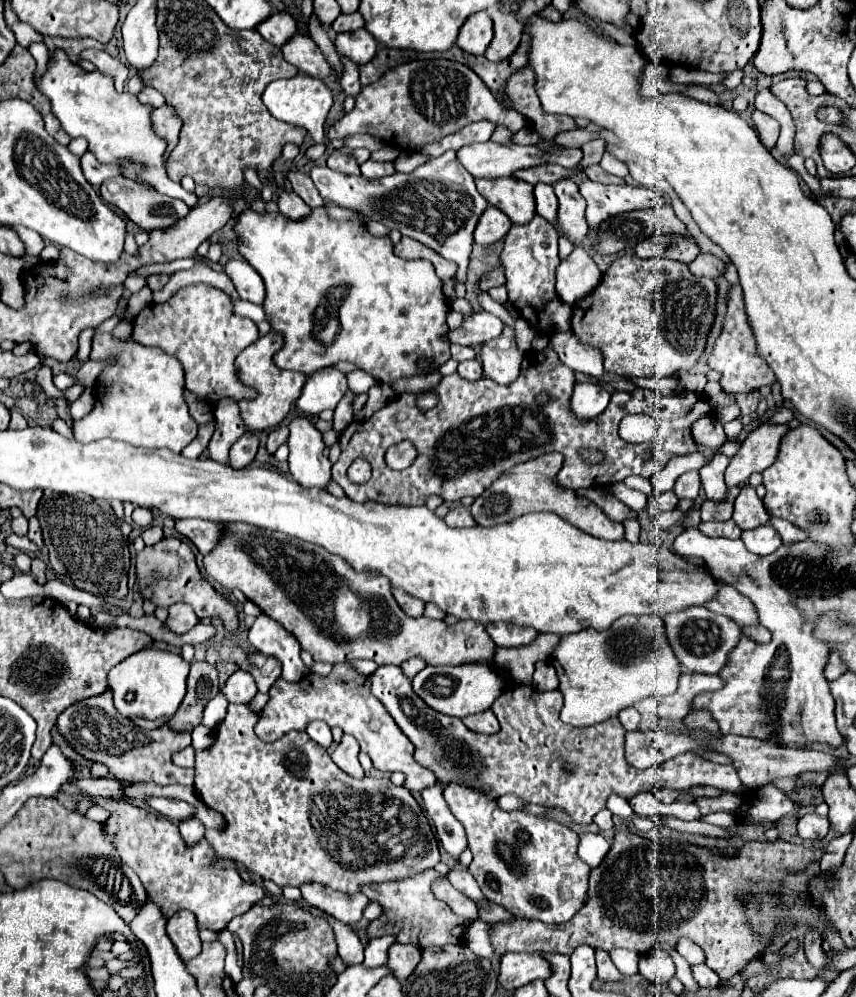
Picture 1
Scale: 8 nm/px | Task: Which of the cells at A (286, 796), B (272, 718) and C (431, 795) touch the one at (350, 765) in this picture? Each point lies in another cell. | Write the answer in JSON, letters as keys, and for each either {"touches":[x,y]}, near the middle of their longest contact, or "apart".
{"A":{"touches":[343,770]},"B":{"touches":[355,738]},"C":"apart"}

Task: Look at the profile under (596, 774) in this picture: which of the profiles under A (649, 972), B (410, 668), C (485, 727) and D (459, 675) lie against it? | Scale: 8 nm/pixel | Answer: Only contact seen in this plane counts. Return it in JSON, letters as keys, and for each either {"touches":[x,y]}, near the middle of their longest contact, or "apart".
{"A":"apart","B":{"touches":[404,674]},"C":{"touches":[480,732]},"D":{"touches":[428,706]}}

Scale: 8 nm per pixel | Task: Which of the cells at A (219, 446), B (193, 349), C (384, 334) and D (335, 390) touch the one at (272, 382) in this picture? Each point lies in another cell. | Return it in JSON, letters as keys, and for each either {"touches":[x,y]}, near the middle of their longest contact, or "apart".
{"A":{"touches":[241,417]},"B":{"touches":[240,377]},"C":{"touches":[278,350]},"D":{"touches":[300,394]}}

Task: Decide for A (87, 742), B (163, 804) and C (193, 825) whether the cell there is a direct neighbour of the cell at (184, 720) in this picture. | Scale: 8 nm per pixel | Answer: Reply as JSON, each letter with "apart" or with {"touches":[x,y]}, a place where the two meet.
{"A":{"touches":[175,729]},"B":"apart","C":"apart"}

